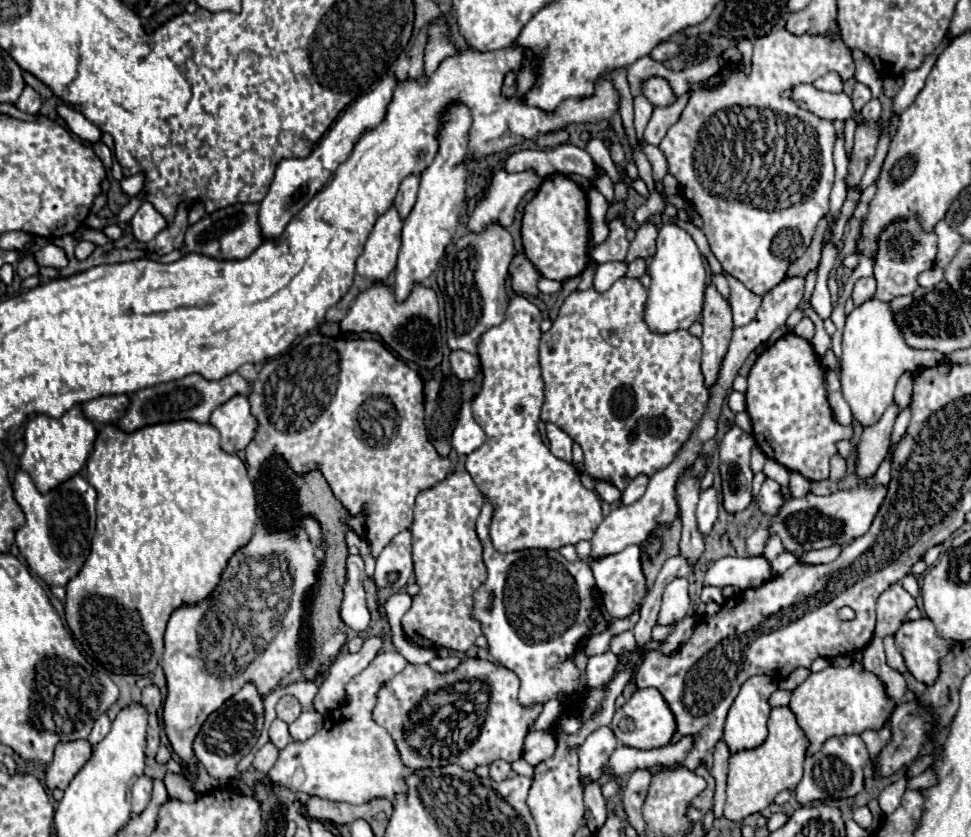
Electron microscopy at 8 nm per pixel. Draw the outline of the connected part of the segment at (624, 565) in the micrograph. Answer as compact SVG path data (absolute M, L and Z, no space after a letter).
M627 546L625 550L601 558L591 558L589 566L595 574L597 590L601 592L605 600L605 608L613 618L625 618L633 610L639 608L641 600L645 598L645 576L641 572L641 562L639 562L639 546Z

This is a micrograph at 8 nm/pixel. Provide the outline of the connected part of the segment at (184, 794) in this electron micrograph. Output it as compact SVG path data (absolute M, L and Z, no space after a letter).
M167 772L165 774L165 786L169 790L169 796L171 798L177 798L177 800L195 800L195 792L191 790L187 778L183 774L173 774L173 772Z

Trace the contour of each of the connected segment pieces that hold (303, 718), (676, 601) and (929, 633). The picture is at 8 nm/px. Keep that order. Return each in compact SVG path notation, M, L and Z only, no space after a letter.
M313 710L301 712L301 716L295 722L289 724L291 738L297 740L297 742L305 742L315 732L319 732L319 728L323 728L323 716L317 714L317 712L313 712Z
M675 578L665 586L663 592L663 604L657 618L657 624L673 624L685 618L689 608L689 596L687 596L687 578Z
M927 616L905 622L895 632L895 646L901 652L907 670L927 686L937 682L939 662L949 650L955 648L955 644L955 640L941 638L935 624Z

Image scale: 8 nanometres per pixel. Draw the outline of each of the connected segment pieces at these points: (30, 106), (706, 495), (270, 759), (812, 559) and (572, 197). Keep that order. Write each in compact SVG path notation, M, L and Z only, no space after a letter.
M25 86L15 106L27 114L37 114L41 108L41 96L31 86Z
M707 488L701 492L701 498L699 498L699 504L697 504L697 524L699 524L699 530L703 532L703 536L707 536L717 520L717 514L719 514L719 498L717 498L717 492L715 488Z
M267 742L267 744L263 744L263 746L257 750L255 760L253 760L253 766L255 766L259 772L267 774L267 772L273 768L277 756L279 756L279 748L275 748L271 742Z
M835 544L831 548L821 548L821 550L811 550L803 556L799 556L799 562L801 564L829 564L833 562L837 556L839 556L841 548Z
M565 174L547 176L539 192L523 210L523 248L525 256L549 280L569 280L581 274L589 264L589 224L587 224L587 194Z

